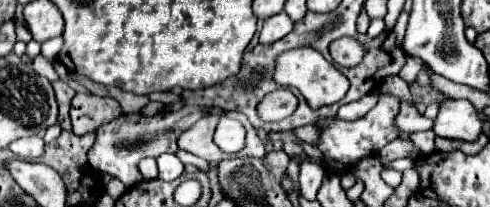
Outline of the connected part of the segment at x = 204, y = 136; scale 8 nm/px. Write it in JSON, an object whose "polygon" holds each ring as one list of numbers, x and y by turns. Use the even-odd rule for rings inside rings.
{"polygon":[[207,115,201,117,191,129,187,129,183,135,179,135,179,149,185,149,205,161,213,161,219,163,227,157,239,157,239,155,229,155,225,151,221,151,215,143,213,143,213,133,217,127,219,117,217,115]]}

